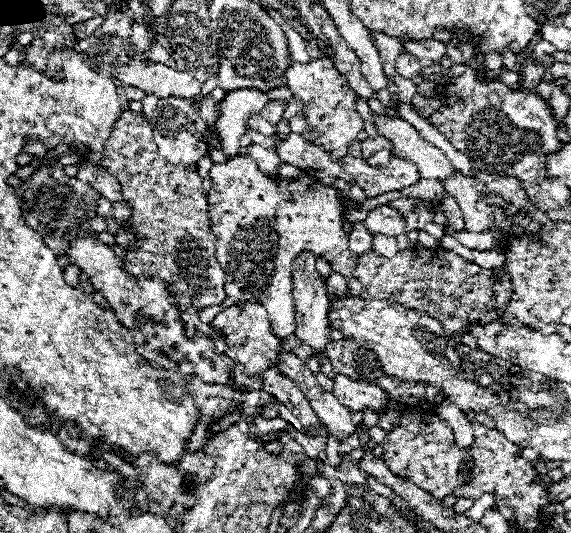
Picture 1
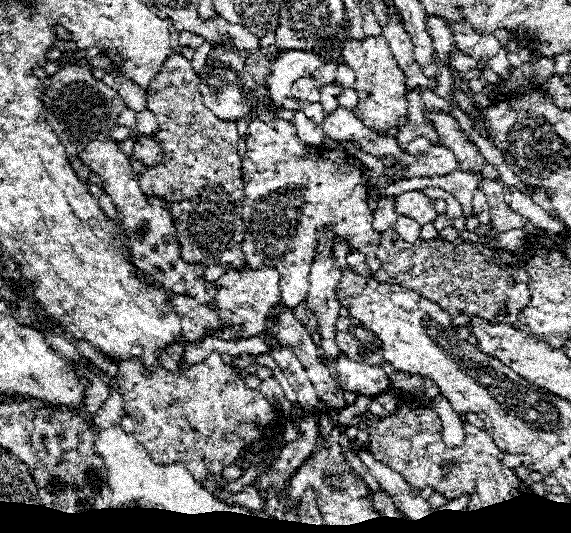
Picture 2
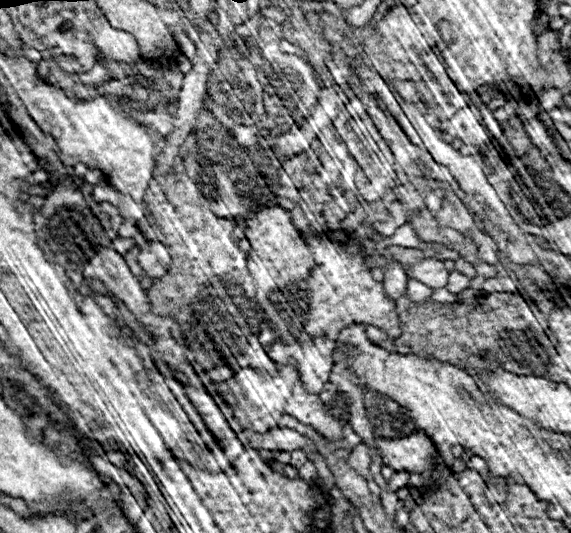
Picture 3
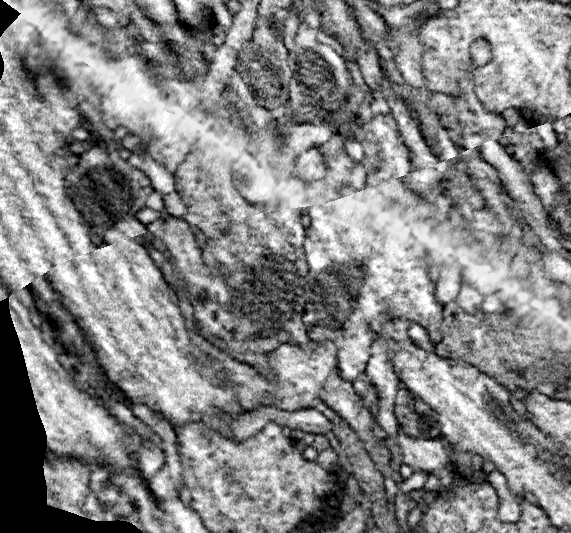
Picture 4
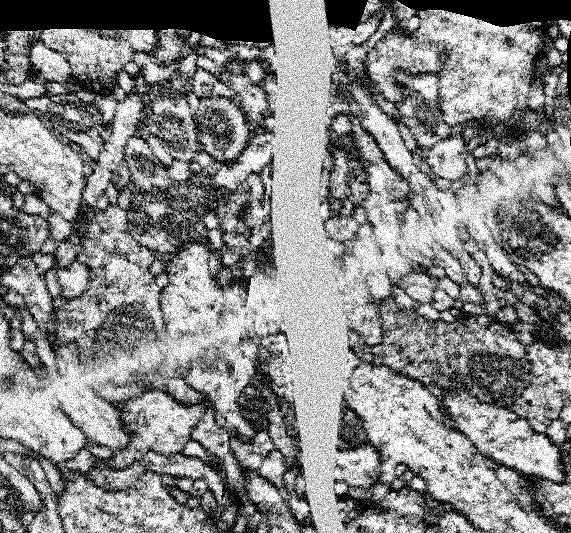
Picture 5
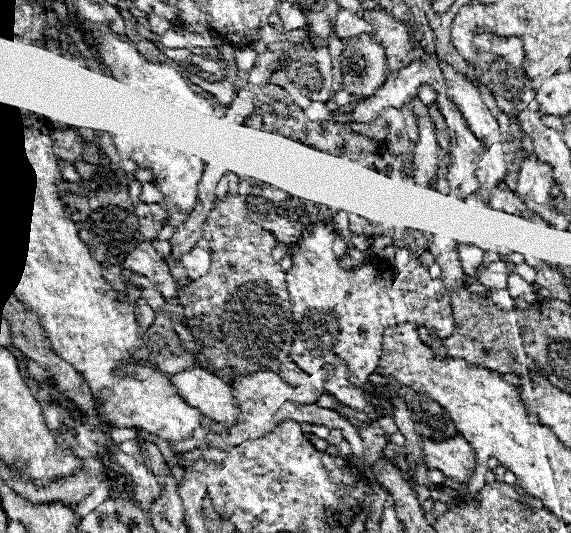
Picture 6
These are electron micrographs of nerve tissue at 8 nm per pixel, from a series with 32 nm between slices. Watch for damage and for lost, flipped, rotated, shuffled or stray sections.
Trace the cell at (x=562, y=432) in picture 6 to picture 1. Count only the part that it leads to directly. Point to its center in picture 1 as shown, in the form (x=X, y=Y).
(x=567, y=363)

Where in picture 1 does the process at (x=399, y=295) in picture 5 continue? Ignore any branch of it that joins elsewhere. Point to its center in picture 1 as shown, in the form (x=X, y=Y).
(x=387, y=247)

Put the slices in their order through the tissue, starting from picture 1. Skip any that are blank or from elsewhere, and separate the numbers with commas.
1, 2, 4, 3, 5, 6

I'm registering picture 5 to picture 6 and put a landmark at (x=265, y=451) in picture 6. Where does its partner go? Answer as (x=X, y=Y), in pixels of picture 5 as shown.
(x=124, y=505)

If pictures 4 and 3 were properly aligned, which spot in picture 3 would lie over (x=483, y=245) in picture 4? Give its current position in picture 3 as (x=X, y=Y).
(x=448, y=240)

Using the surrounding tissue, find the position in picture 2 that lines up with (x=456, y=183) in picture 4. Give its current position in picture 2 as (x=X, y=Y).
(x=413, y=120)

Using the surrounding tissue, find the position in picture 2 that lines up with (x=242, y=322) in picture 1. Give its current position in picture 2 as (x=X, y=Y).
(x=255, y=282)

